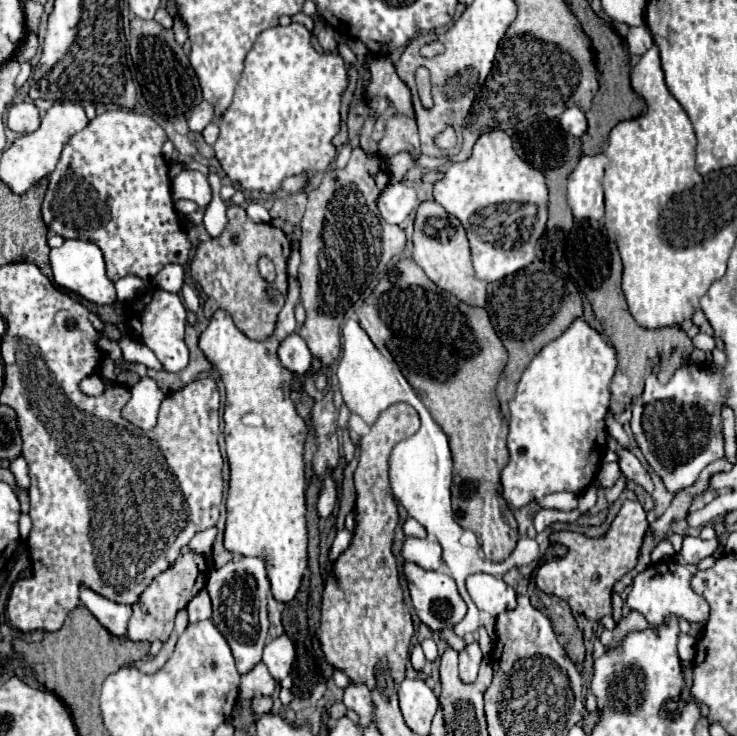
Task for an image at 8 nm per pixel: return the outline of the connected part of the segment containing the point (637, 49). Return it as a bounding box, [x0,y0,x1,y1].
[626,26,652,56]

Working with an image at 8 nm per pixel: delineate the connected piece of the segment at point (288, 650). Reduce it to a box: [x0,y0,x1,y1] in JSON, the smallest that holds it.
[262,634,296,680]

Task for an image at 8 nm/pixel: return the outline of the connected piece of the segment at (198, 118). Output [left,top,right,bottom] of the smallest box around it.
[188,100,214,132]

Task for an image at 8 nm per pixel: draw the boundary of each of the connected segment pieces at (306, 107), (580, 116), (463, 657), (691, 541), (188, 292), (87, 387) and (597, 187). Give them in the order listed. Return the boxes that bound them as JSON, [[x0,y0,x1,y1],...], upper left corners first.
[[214,22,348,192],[560,106,586,136],[460,640,482,684],[680,536,718,564],[182,284,200,312],[80,374,104,396],[568,154,608,220]]

